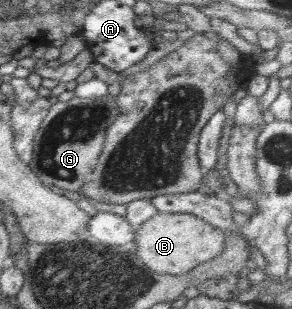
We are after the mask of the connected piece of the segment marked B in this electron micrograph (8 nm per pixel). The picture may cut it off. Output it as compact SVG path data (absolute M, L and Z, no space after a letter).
M158 213L142 222L131 249L160 274L182 275L224 252L224 231L193 214Z

